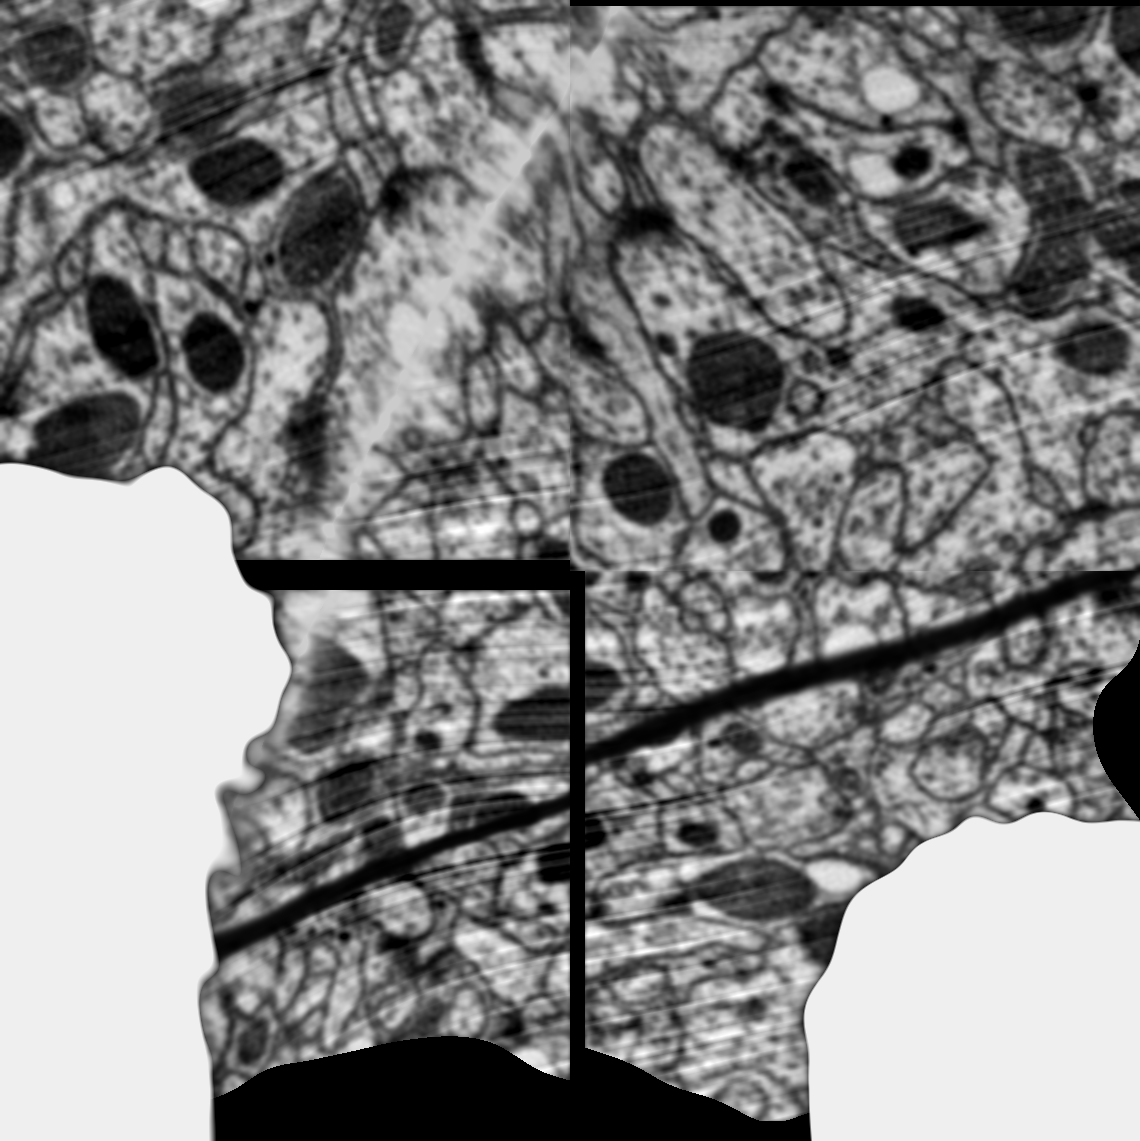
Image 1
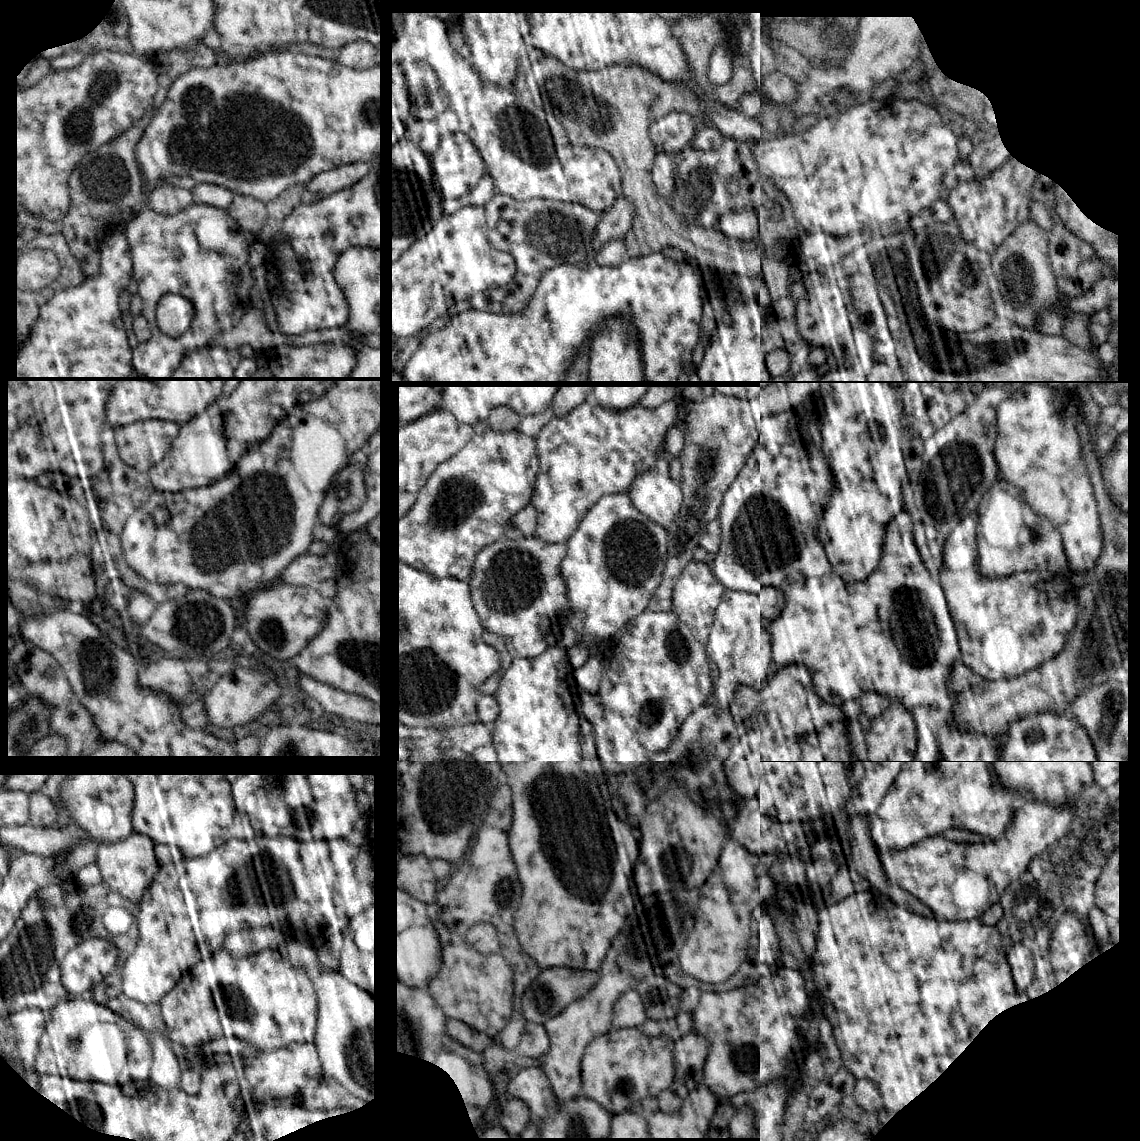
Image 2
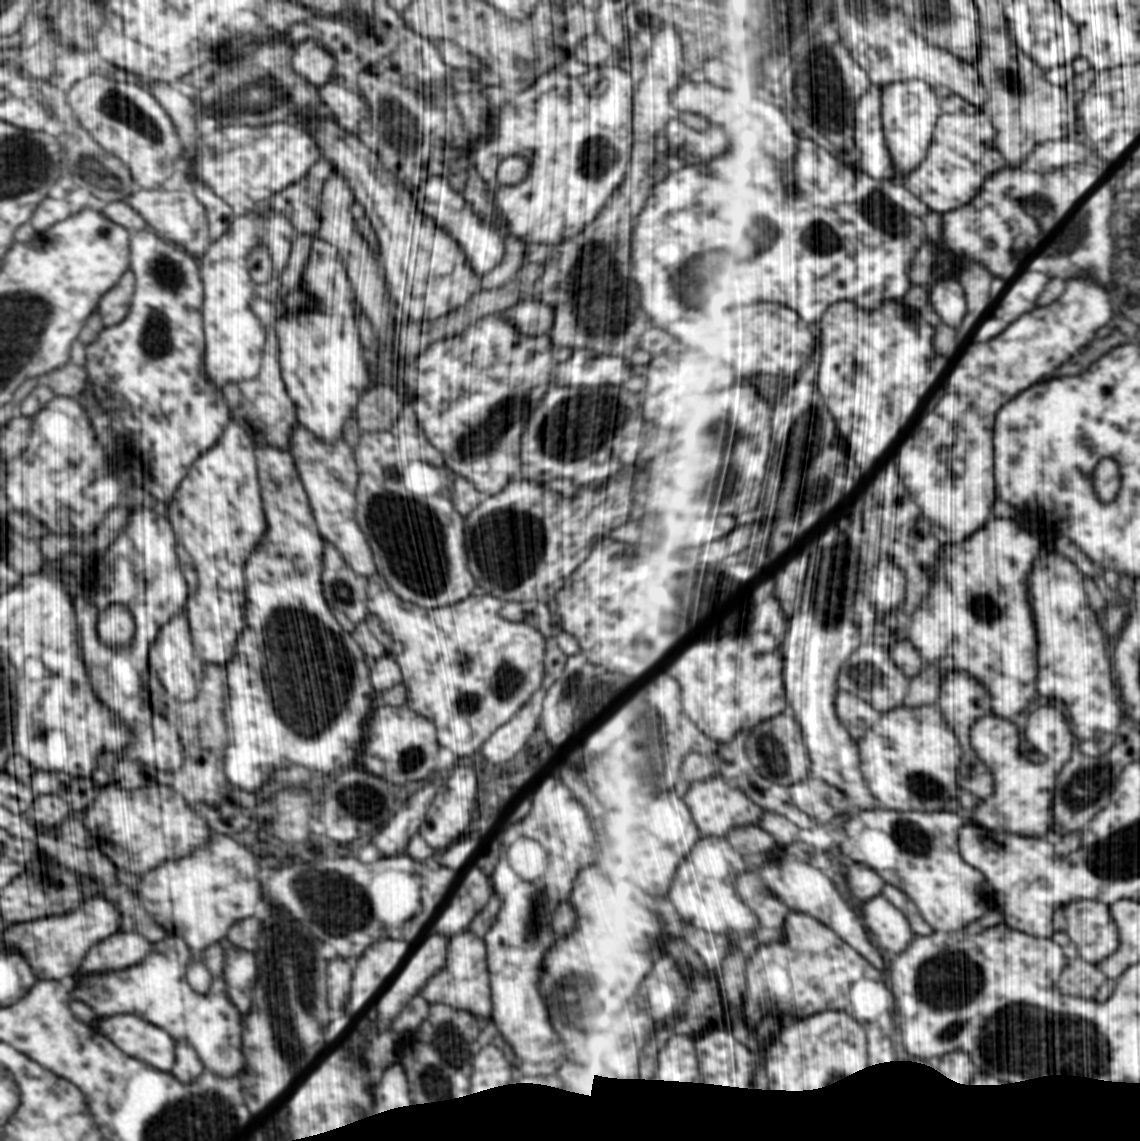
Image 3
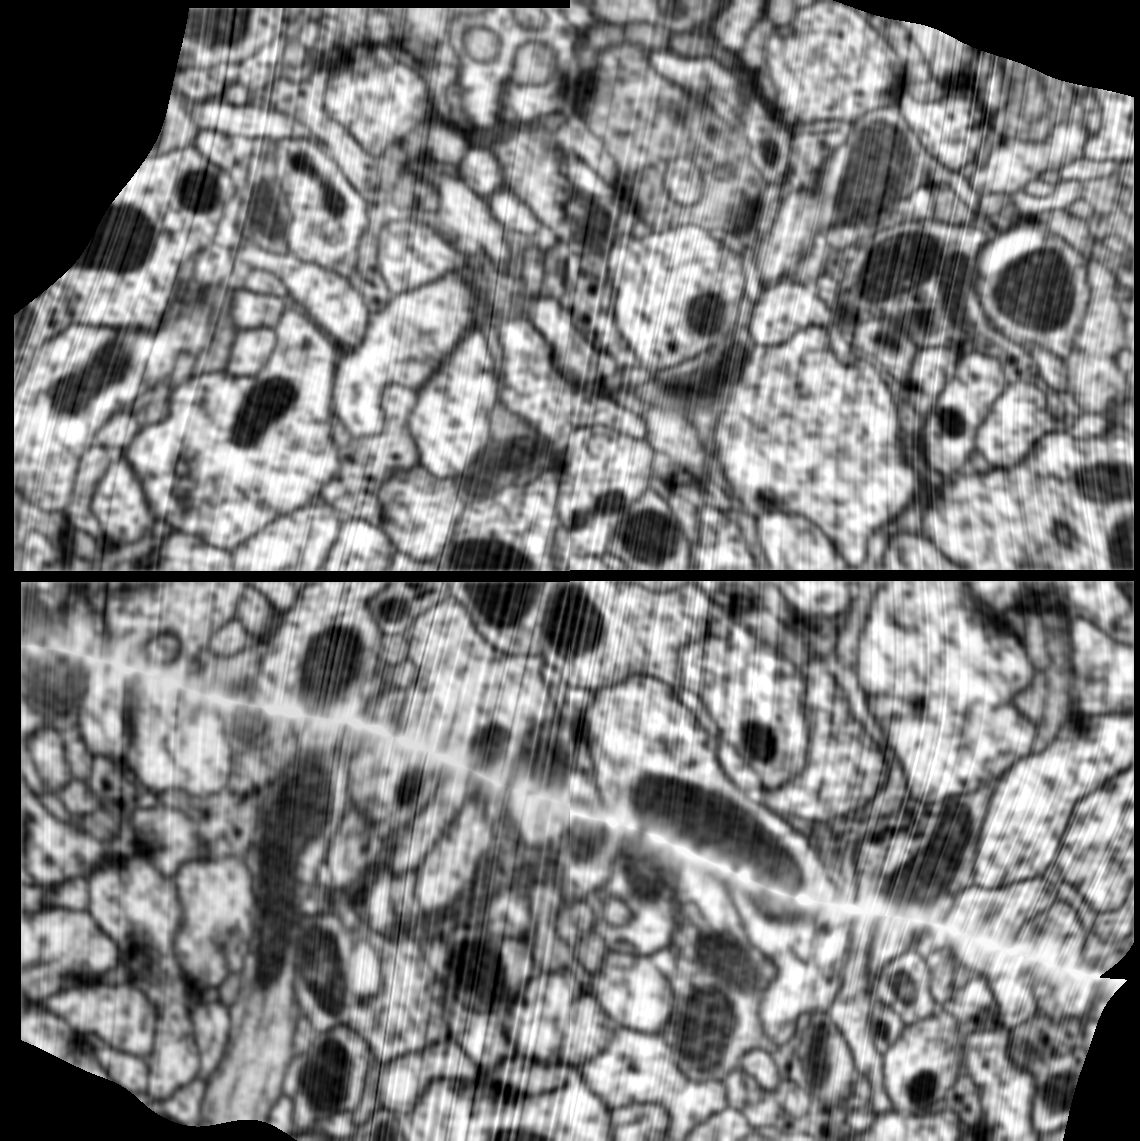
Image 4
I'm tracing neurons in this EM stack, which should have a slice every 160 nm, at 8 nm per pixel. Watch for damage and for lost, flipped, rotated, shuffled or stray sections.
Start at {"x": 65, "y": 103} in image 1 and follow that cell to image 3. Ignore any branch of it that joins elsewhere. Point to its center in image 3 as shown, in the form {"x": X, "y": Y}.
{"x": 27, "y": 114}

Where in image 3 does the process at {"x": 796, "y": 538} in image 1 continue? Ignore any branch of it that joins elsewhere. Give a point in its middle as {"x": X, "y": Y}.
{"x": 762, "y": 338}

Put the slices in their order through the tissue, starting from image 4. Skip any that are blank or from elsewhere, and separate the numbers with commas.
4, 3, 2, 1

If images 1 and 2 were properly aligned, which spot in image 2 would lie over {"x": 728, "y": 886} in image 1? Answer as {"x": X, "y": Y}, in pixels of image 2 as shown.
{"x": 352, "y": 1034}

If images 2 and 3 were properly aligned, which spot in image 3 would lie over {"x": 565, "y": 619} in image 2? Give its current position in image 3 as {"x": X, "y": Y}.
{"x": 567, "y": 526}

